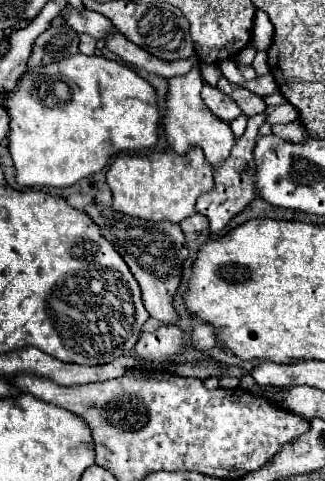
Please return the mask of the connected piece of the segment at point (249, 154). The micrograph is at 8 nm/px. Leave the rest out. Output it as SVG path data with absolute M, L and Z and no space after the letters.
M259 113L259 115L253 115L249 117L249 123L247 123L247 129L245 133L237 139L235 143L235 149L231 151L231 157L215 169L215 189L207 195L201 195L199 201L197 201L197 211L203 213L211 227L209 231L211 233L219 233L223 227L229 225L229 221L241 213L247 205L251 205L251 201L257 197L255 195L255 159L253 159L253 149L255 149L255 141L257 141L257 129L267 121L265 113Z

